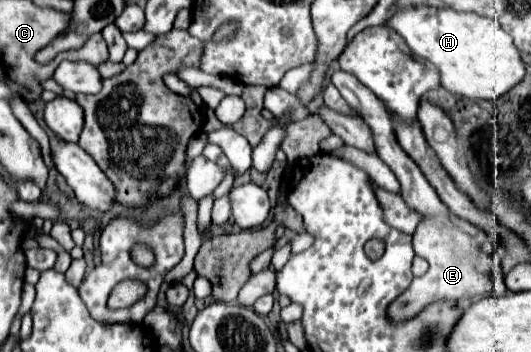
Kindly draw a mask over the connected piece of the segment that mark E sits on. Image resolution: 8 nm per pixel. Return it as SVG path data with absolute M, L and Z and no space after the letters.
M345 71L333 75L333 85L339 89L341 97L363 115L365 123L371 127L377 145L377 155L389 165L389 169L395 173L397 181L401 183L401 197L405 205L423 215L421 223L413 233L413 249L419 257L423 257L429 263L429 269L423 277L415 277L413 283L395 299L395 303L387 307L387 317L401 323L419 315L427 305L437 301L459 301L469 295L491 295L493 277L487 271L481 271L477 267L477 253L481 251L481 245L471 235L455 227L455 223L449 219L449 209L445 207L445 203L439 199L435 189L427 183L417 163L399 147L383 101L373 91L363 87L359 79L351 77L351 73Z

